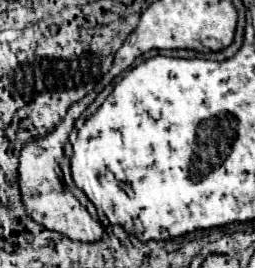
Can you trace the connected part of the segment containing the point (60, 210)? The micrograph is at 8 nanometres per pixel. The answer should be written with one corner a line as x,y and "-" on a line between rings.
45,139
27,143
21,151
19,159
19,185
21,185
21,195
23,203
27,207
27,213
33,217
33,221
41,223
43,227
63,233
65,237
73,241
83,241
83,243
95,243
103,235
103,227
99,221
95,221
87,209
67,191
67,187
61,183
57,175
57,161
51,149
47,149

